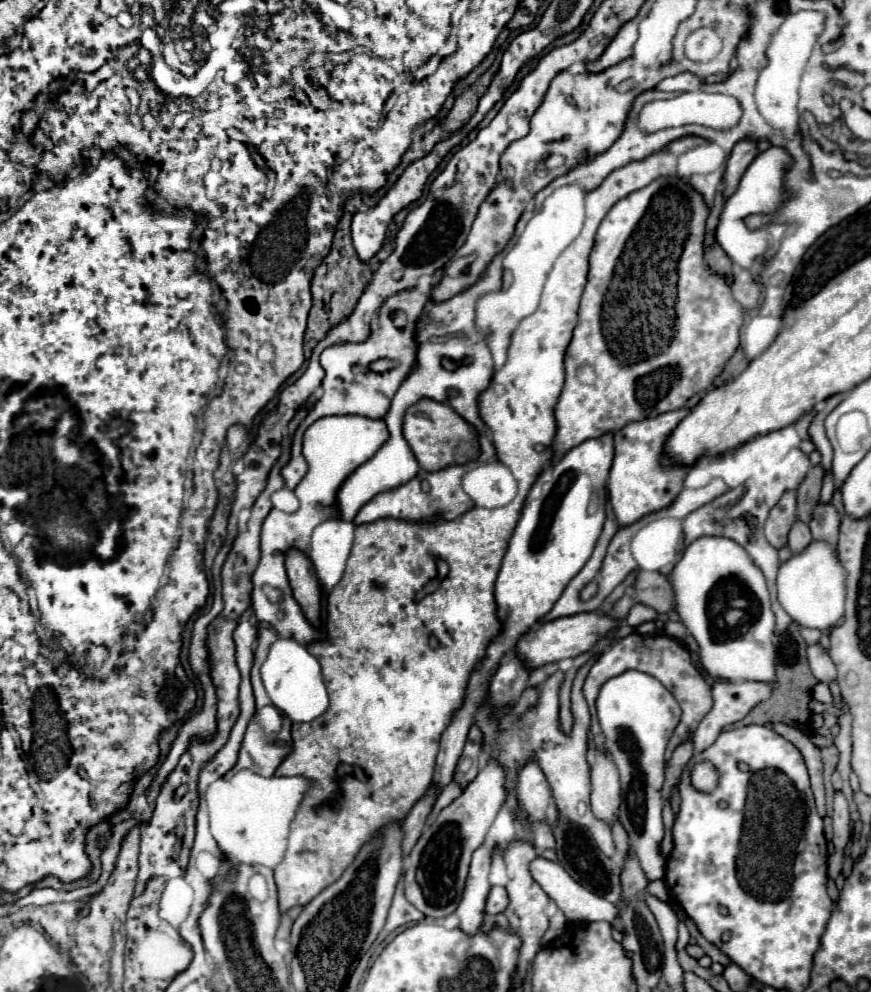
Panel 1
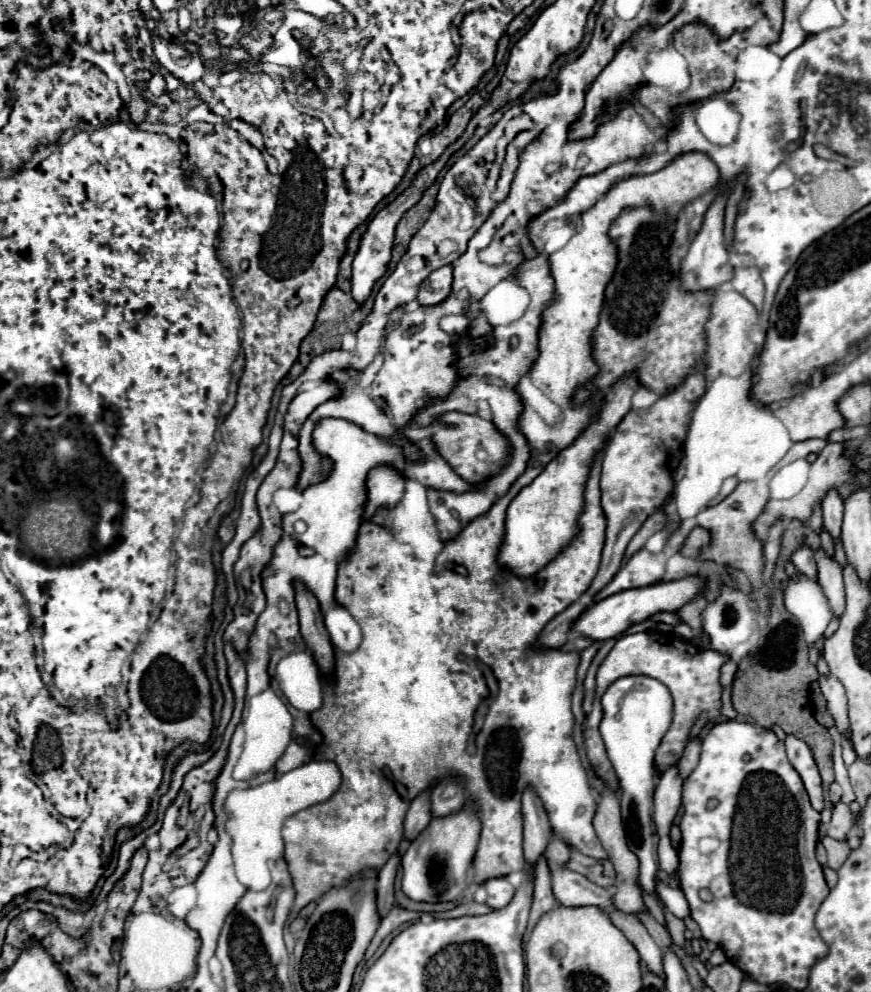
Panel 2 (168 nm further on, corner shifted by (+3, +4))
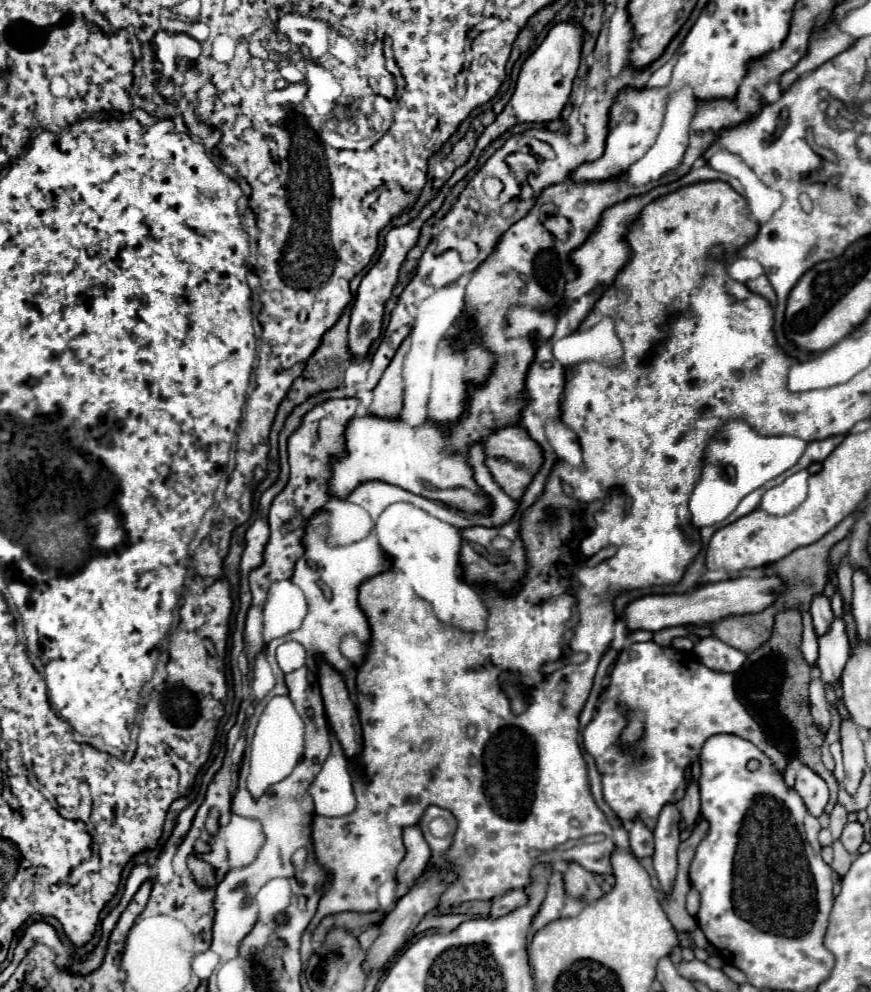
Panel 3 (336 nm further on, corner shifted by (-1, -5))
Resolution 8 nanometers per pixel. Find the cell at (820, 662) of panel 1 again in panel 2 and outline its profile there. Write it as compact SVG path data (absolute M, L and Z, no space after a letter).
M833 675L819 677L819 685L821 685L823 697L827 701L827 711L831 713L837 731L841 733L841 737L851 741L851 725L847 719L847 699L845 699L843 685Z

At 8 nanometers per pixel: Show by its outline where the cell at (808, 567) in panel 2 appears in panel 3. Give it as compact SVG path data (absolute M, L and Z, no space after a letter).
M817 592L811 600L811 616L813 616L813 626L815 626L815 634L821 636L823 632L827 632L827 624L831 624L833 620L833 612L831 612L831 604L829 598L823 592Z

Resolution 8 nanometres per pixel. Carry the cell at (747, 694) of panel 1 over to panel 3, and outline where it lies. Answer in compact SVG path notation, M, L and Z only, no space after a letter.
M695 780L689 782L689 786L685 790L685 796L679 802L679 806L681 806L681 816L687 822L687 826L689 828L695 826L697 816L699 816L699 786L697 786Z

